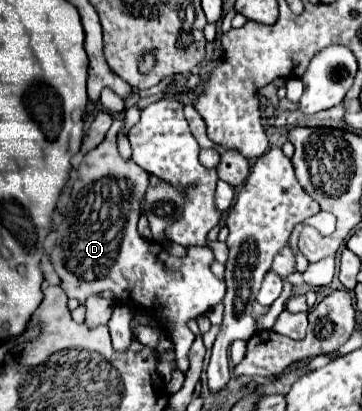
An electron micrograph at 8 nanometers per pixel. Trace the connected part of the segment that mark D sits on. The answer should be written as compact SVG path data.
M115 119L111 129L107 131L107 137L99 147L89 151L83 157L83 167L77 167L77 175L69 183L71 197L61 197L57 203L57 211L51 219L51 229L45 241L45 251L51 259L51 265L55 273L61 279L61 287L67 297L75 297L81 303L101 291L111 291L119 303L125 305L139 305L145 311L149 311L151 317L165 319L165 329L171 333L175 343L175 359L177 369L181 373L189 371L189 349L195 339L195 335L189 331L187 321L195 319L197 315L207 313L213 305L221 303L225 297L225 281L215 277L209 269L209 259L213 261L213 255L209 253L209 247L189 247L187 257L177 259L169 255L163 245L142 238L137 233L137 221L139 221L139 207L145 197L147 189L147 173L133 161L125 161L117 151L117 133L121 129L121 119Z

